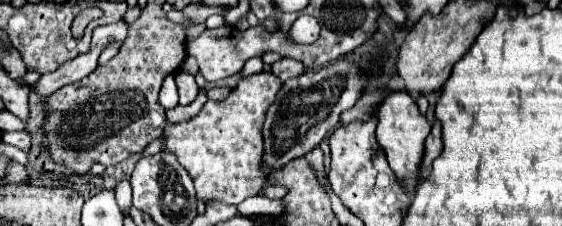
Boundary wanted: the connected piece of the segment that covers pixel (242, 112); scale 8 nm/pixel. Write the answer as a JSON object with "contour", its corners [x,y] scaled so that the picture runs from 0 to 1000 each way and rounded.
{"contour":[[[477,314],[431,341],[399,447],[367,447],[359,491],[317,553],[295,553],[295,668],[313,677],[320,730],[345,801],[349,872],[423,907],[438,872],[459,863],[470,827],[470,606],[466,553],[477,473],[488,456],[502,367]]]}

